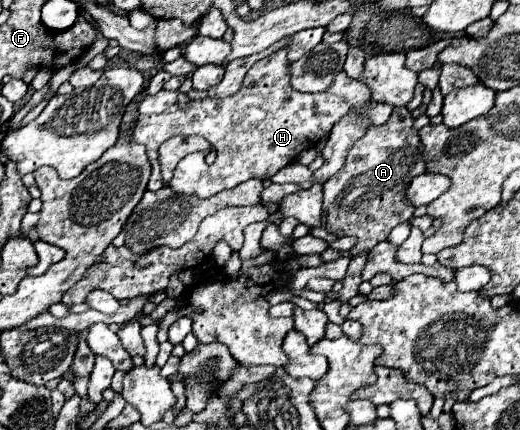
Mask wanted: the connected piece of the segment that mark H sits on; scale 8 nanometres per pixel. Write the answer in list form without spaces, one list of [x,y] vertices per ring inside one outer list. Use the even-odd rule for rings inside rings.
[[[281,48],[269,58],[255,62],[245,76],[243,86],[227,98],[191,100],[187,106],[175,102],[161,114],[139,116],[133,128],[133,140],[147,146],[147,156],[153,166],[149,190],[159,190],[163,186],[157,148],[175,134],[203,136],[211,146],[217,146],[217,160],[213,164],[205,163],[204,155],[188,155],[179,162],[169,182],[169,188],[173,188],[175,194],[209,198],[221,190],[231,190],[249,178],[271,178],[283,166],[291,164],[299,152],[315,146],[327,136],[333,124],[351,108],[369,100],[369,88],[347,78],[345,72],[335,78],[335,84],[331,84],[327,94],[301,94],[291,88],[289,70],[291,62],[287,60],[287,48]]]

